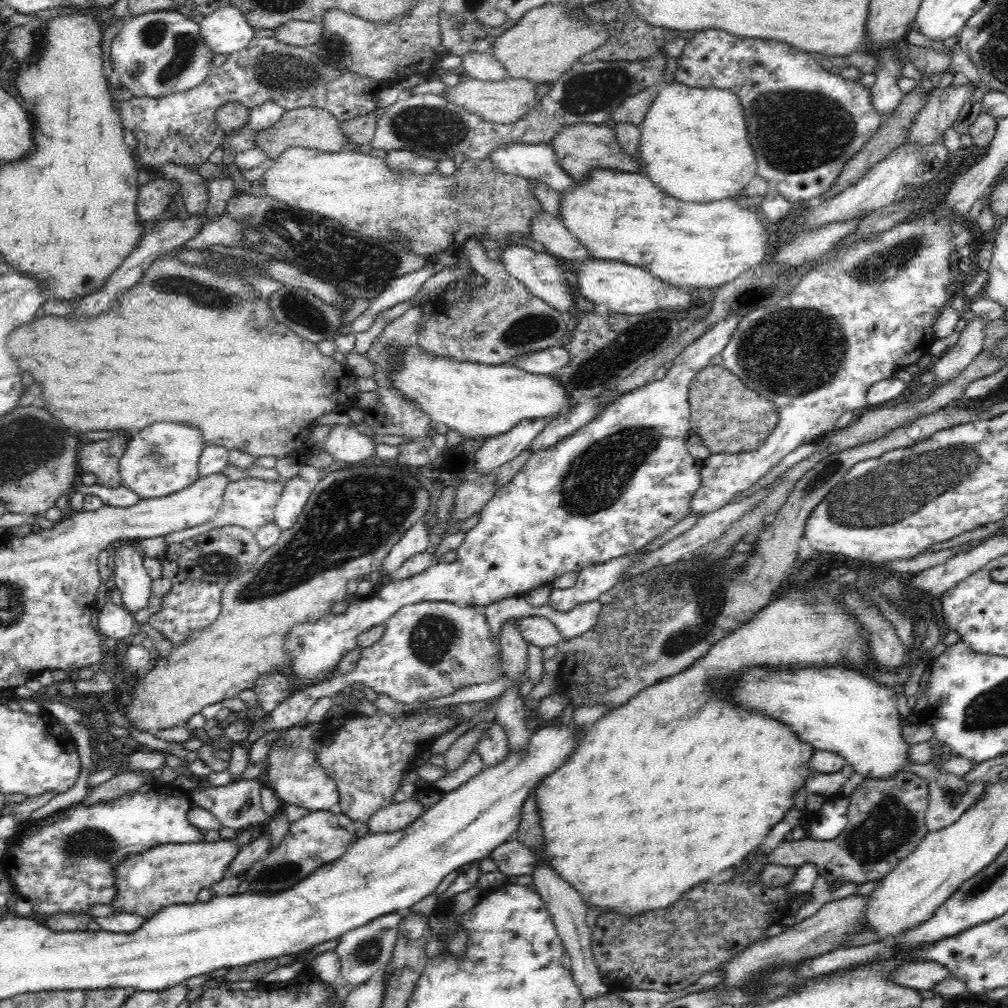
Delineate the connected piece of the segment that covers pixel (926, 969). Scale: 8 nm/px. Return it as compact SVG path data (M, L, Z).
M924 960L897 968L891 979L896 984L919 991L933 989L948 977L952 977L952 974L946 966L933 960Z

